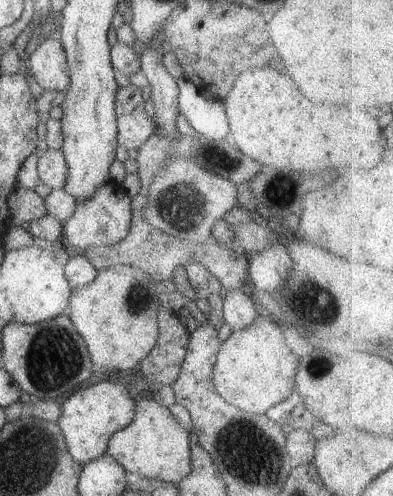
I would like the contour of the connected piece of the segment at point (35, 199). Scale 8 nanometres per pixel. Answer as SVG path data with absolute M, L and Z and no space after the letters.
M16 187L8 196L8 211L8 222L19 227L23 222L30 223L45 215L46 206L33 189Z

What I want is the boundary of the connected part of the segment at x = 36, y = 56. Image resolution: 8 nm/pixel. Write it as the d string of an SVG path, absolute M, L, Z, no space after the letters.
M59 38L41 41L29 57L29 72L43 91L61 92L70 85L66 54Z

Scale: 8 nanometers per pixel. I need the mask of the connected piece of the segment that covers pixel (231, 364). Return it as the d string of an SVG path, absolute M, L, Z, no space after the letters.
M257 314L250 325L238 331L231 330L229 337L220 344L212 368L212 383L217 394L227 404L246 413L263 415L268 408L283 402L293 392L297 358L285 343L284 330L275 318L267 320L265 316Z

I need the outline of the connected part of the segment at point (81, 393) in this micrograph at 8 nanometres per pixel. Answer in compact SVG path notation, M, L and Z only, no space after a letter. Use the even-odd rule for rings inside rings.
M93 382L91 386L73 392L60 405L60 417L56 423L62 432L68 454L82 465L106 454L109 437L132 421L136 404L123 385L116 382Z

